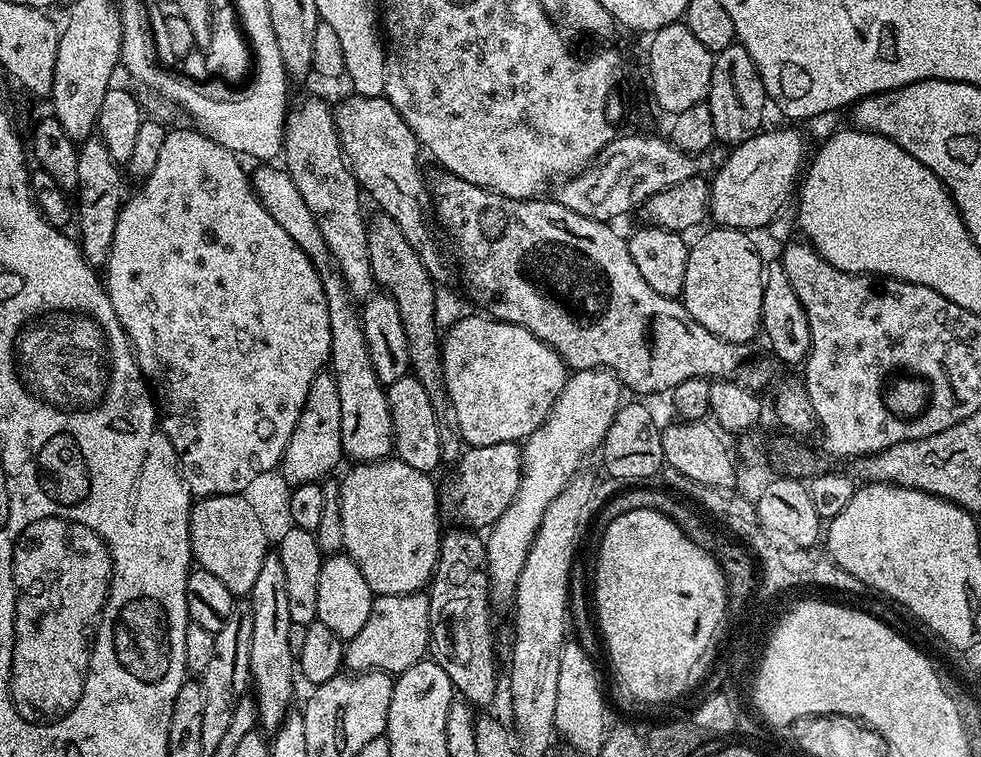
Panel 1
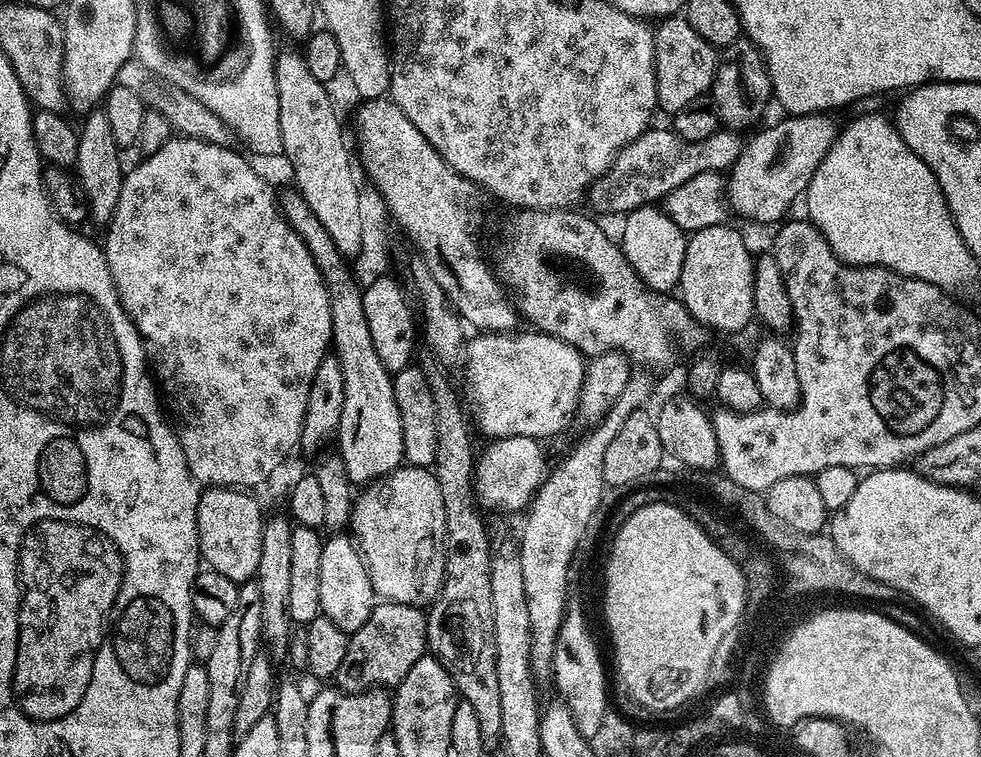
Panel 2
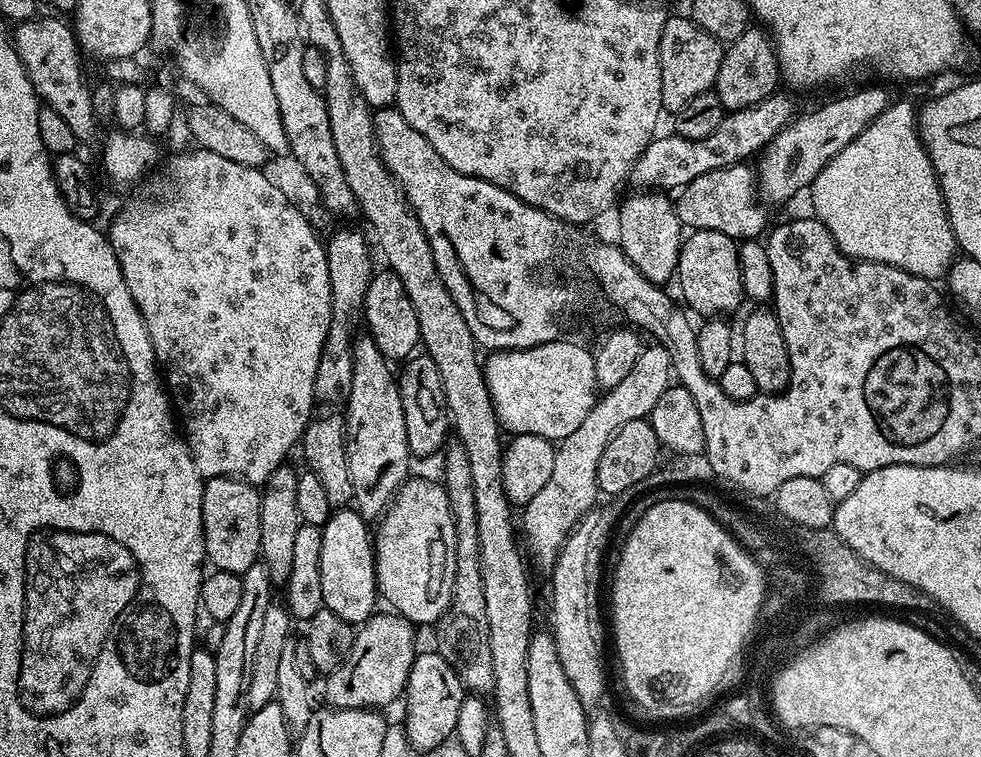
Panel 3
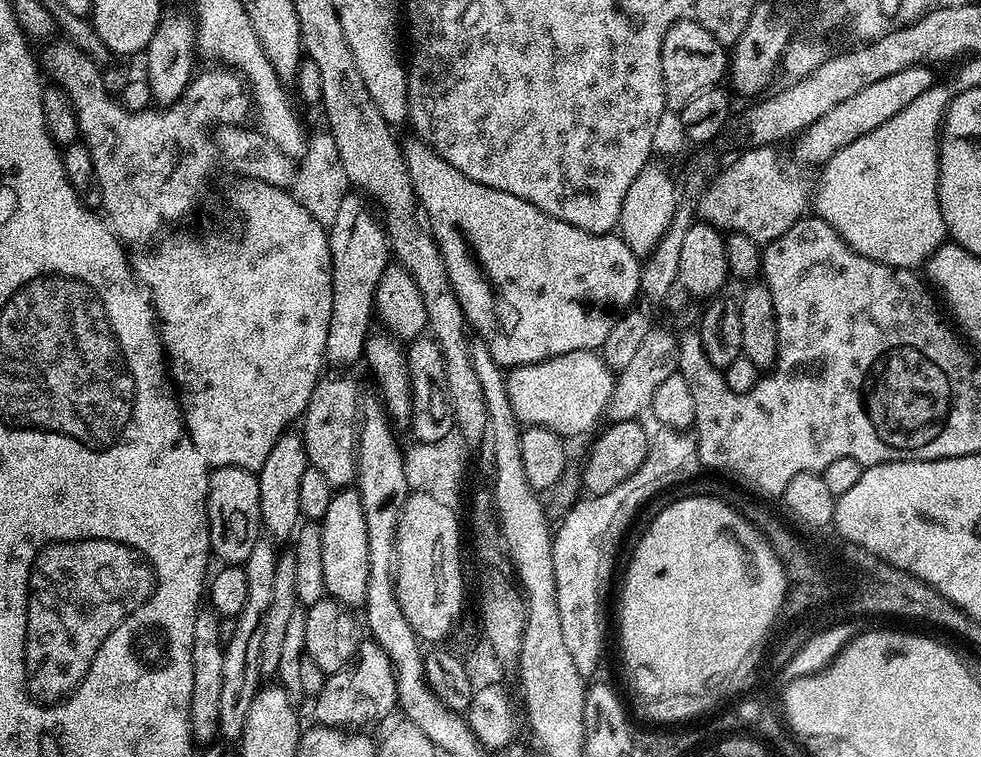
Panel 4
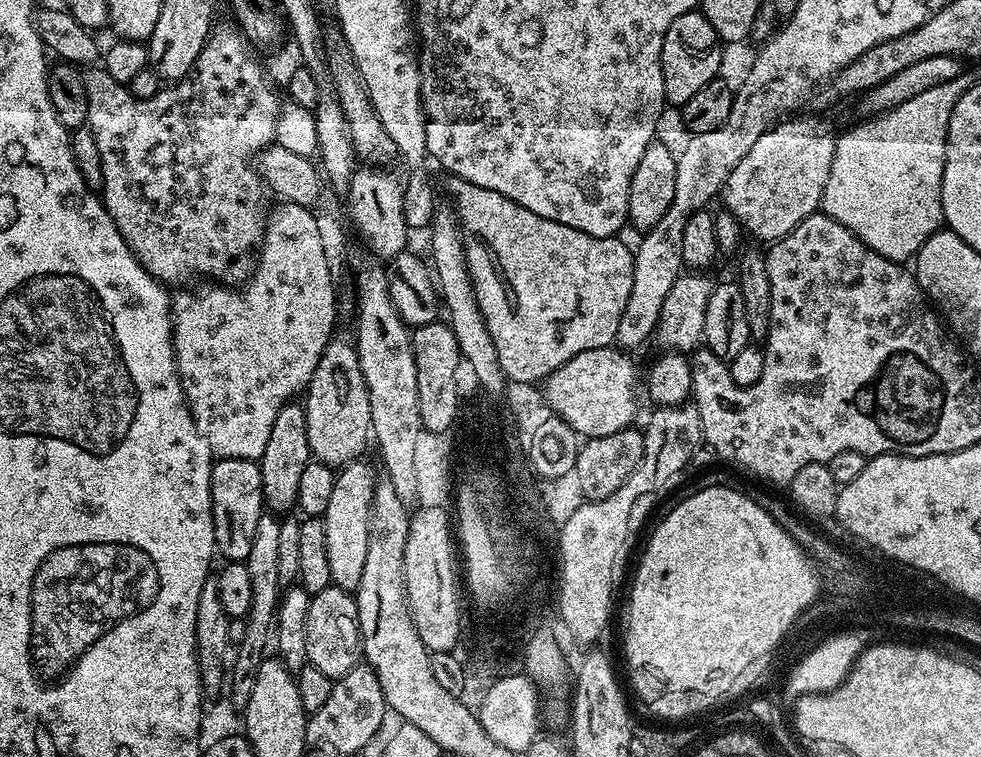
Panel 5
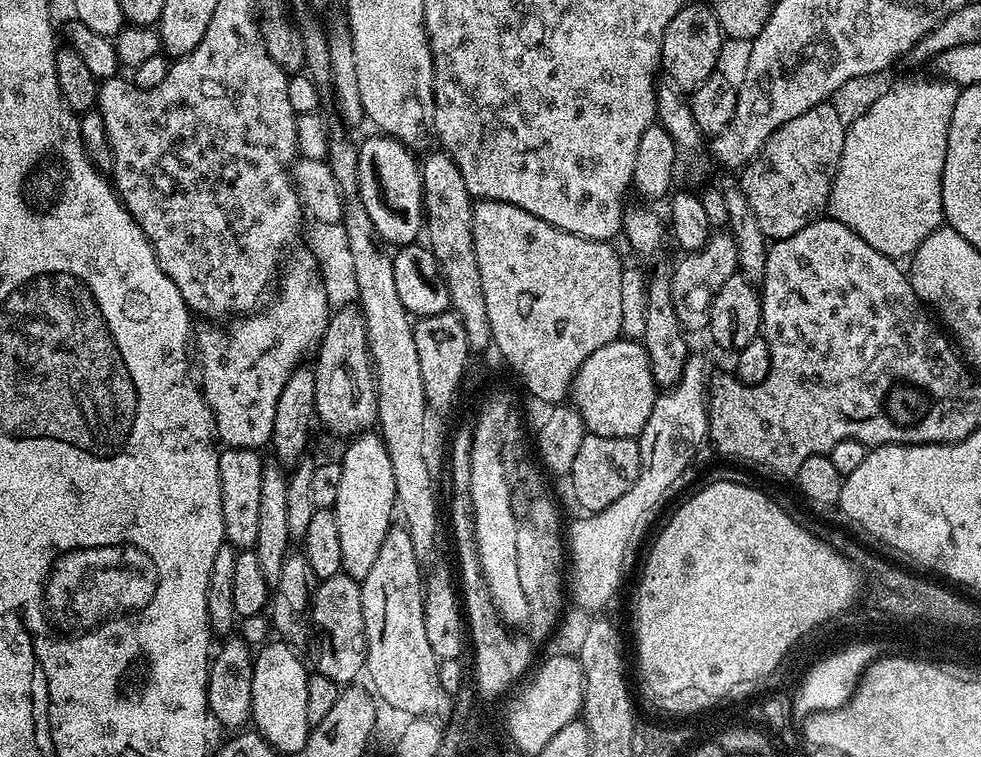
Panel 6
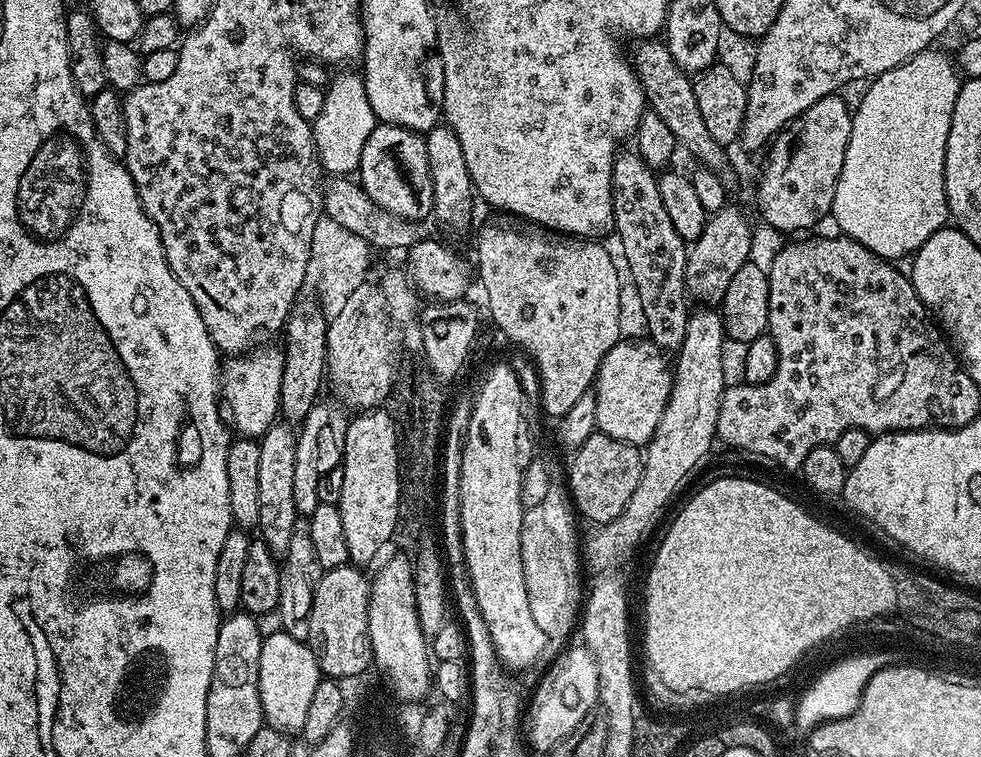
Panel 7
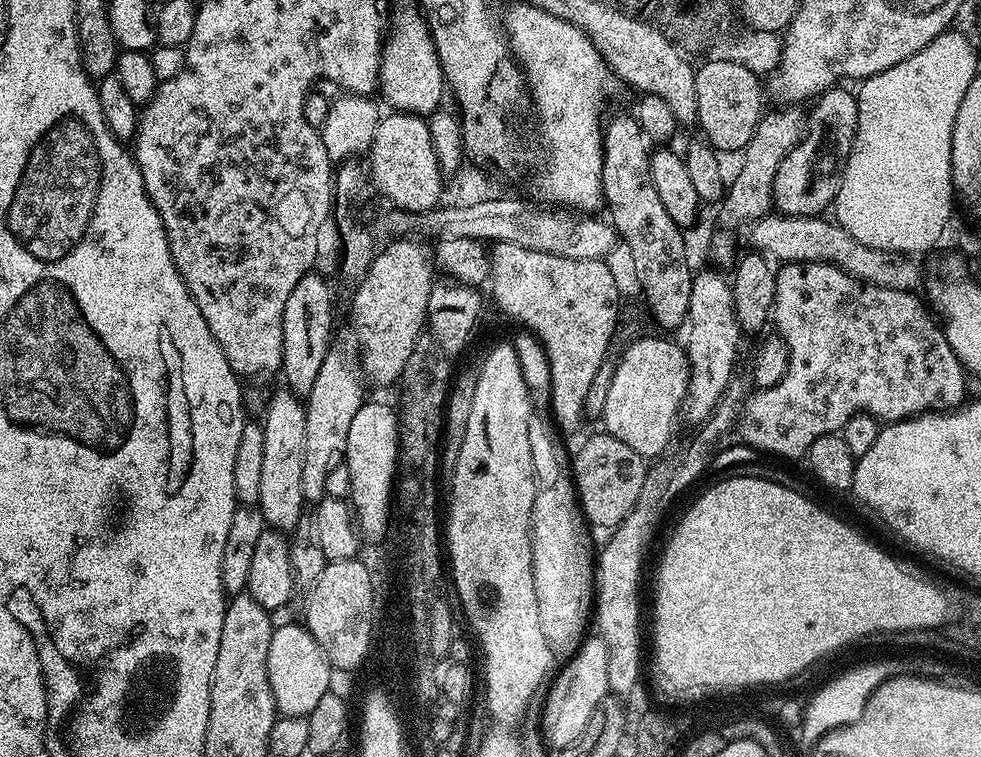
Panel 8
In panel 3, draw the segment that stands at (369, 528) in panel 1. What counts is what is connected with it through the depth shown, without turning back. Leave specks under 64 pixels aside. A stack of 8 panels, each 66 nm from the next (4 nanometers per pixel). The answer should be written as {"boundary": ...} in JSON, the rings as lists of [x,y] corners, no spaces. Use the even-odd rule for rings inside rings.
{"boundary":[[[409,478],[389,504],[387,512],[380,517],[374,528],[374,551],[376,553],[376,590],[389,609],[397,616],[406,617],[414,626],[435,625],[448,607],[452,605],[454,590],[454,546],[456,531],[450,510],[448,495],[443,483]]]}

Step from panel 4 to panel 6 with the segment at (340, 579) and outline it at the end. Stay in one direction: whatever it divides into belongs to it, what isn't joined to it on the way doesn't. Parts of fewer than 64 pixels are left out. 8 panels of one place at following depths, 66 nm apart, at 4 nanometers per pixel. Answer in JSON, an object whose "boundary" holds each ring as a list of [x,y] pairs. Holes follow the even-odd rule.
{"boundary":[[[365,430],[351,441],[339,461],[342,479],[338,485],[336,506],[332,509],[337,522],[339,544],[342,546],[343,575],[362,581],[370,574],[374,558],[382,548],[388,529],[393,527],[396,504],[394,471],[381,435]]]}

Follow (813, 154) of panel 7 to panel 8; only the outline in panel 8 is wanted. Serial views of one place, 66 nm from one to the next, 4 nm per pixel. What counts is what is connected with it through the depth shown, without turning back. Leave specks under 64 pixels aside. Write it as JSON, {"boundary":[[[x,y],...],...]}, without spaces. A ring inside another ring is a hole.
{"boundary":[[[847,87],[829,88],[811,105],[812,112],[810,108],[806,116],[806,131],[790,154],[782,158],[772,187],[772,203],[777,213],[786,216],[820,216],[823,208],[835,201],[858,126],[855,95],[844,88]]]}

